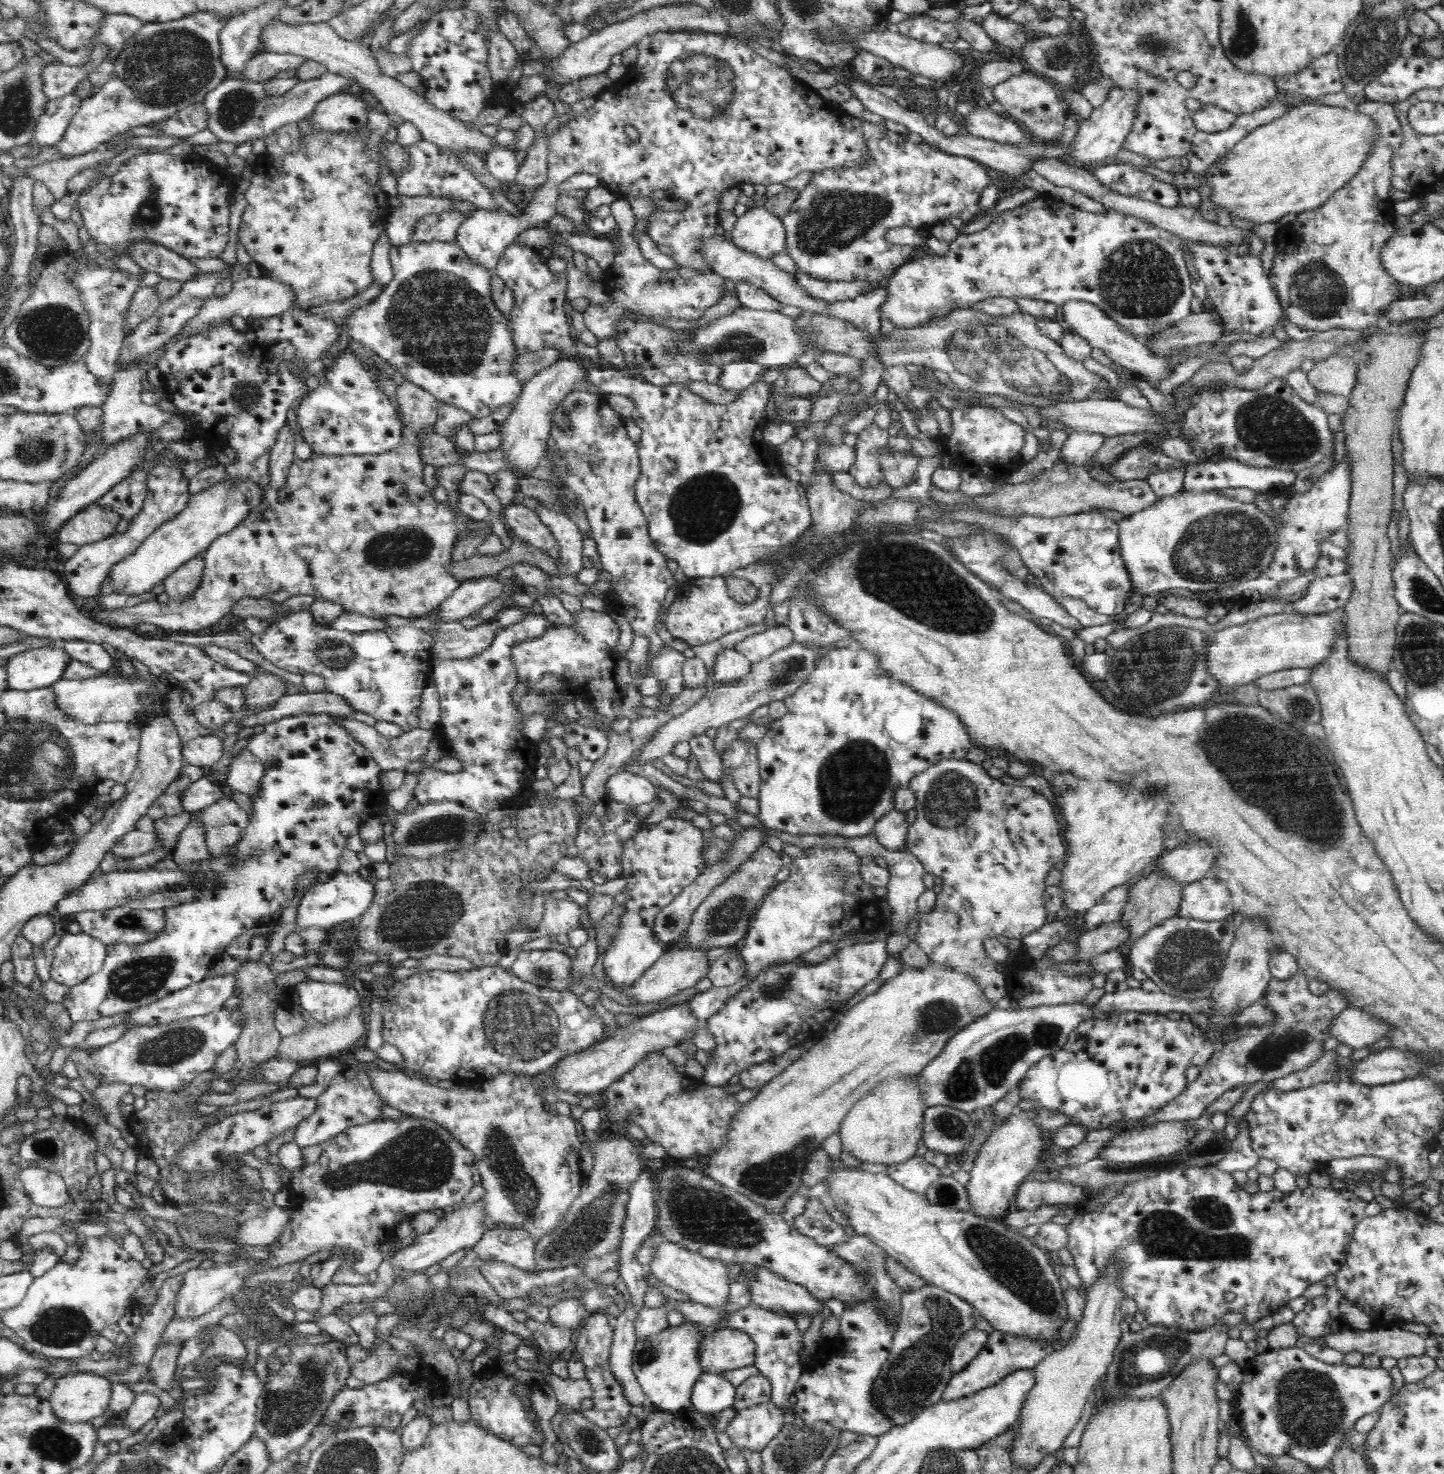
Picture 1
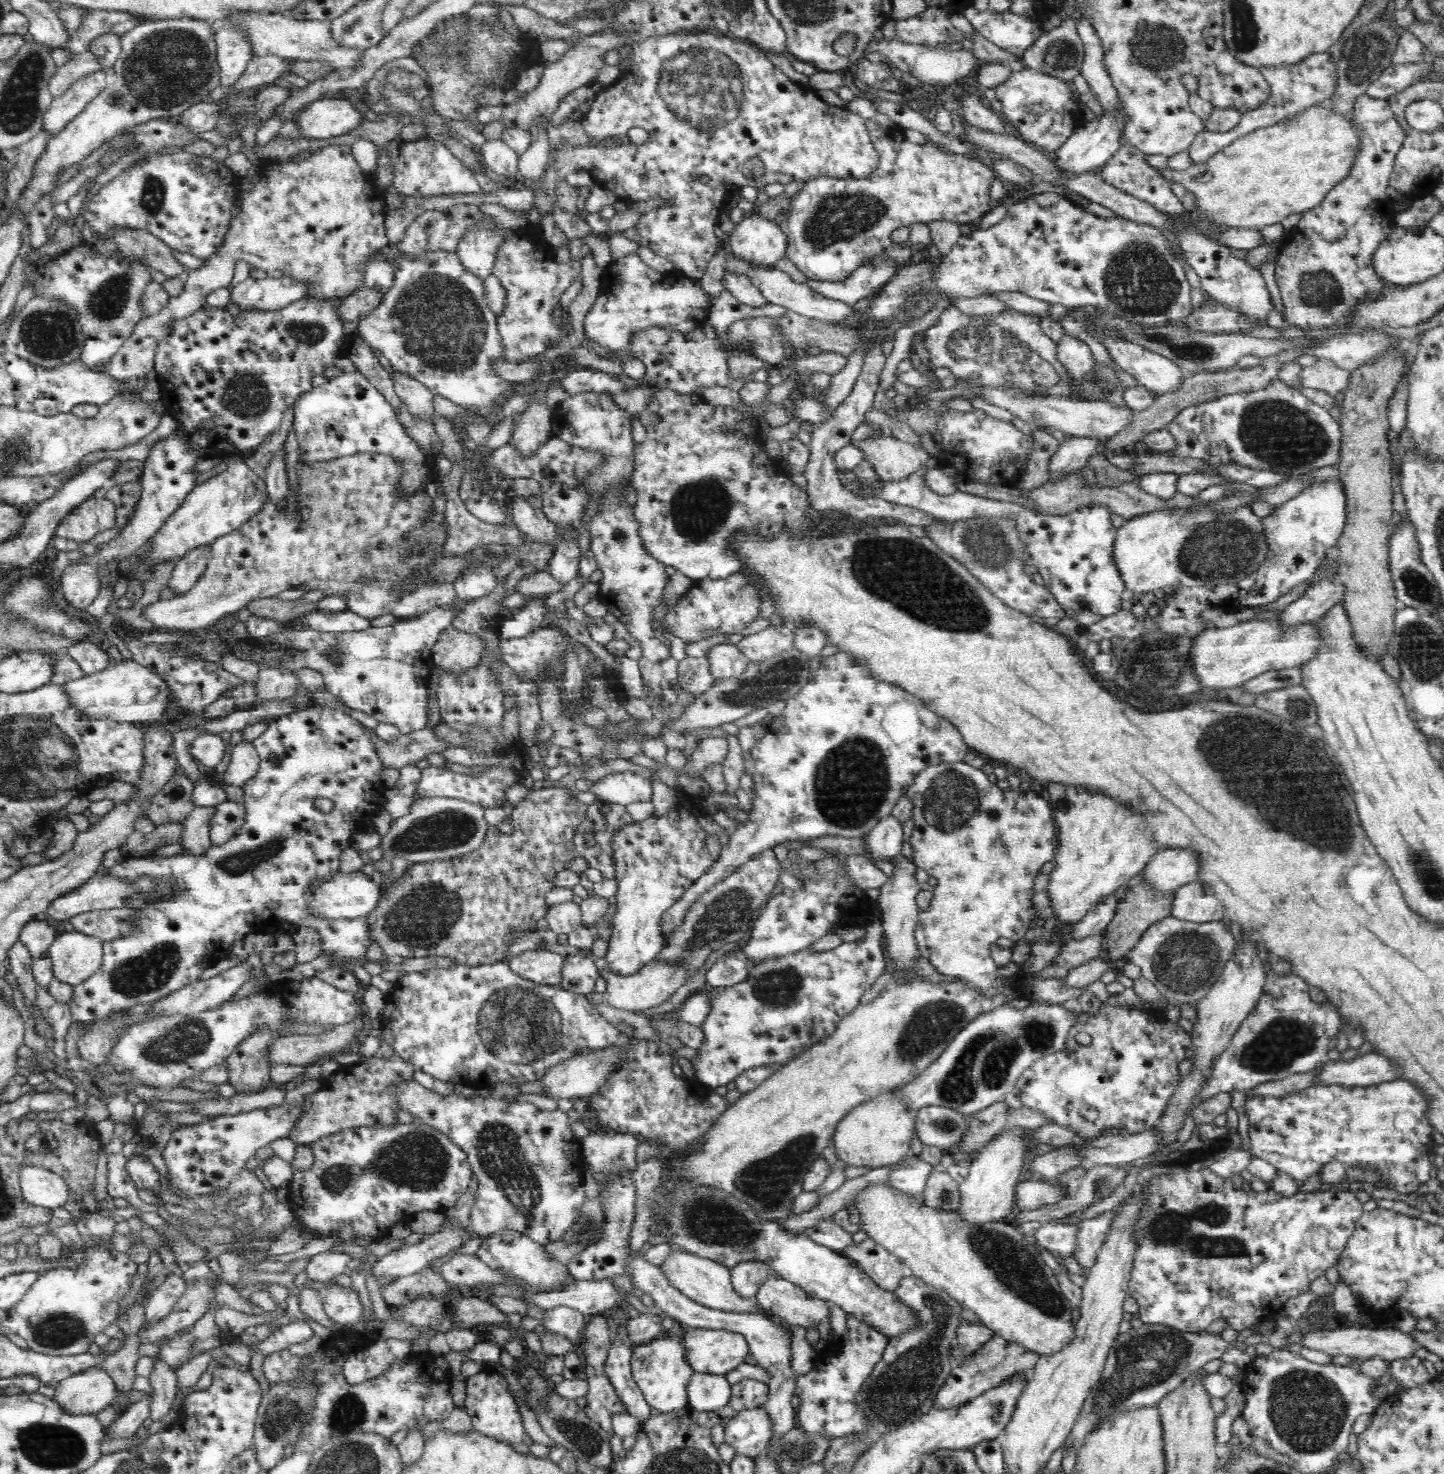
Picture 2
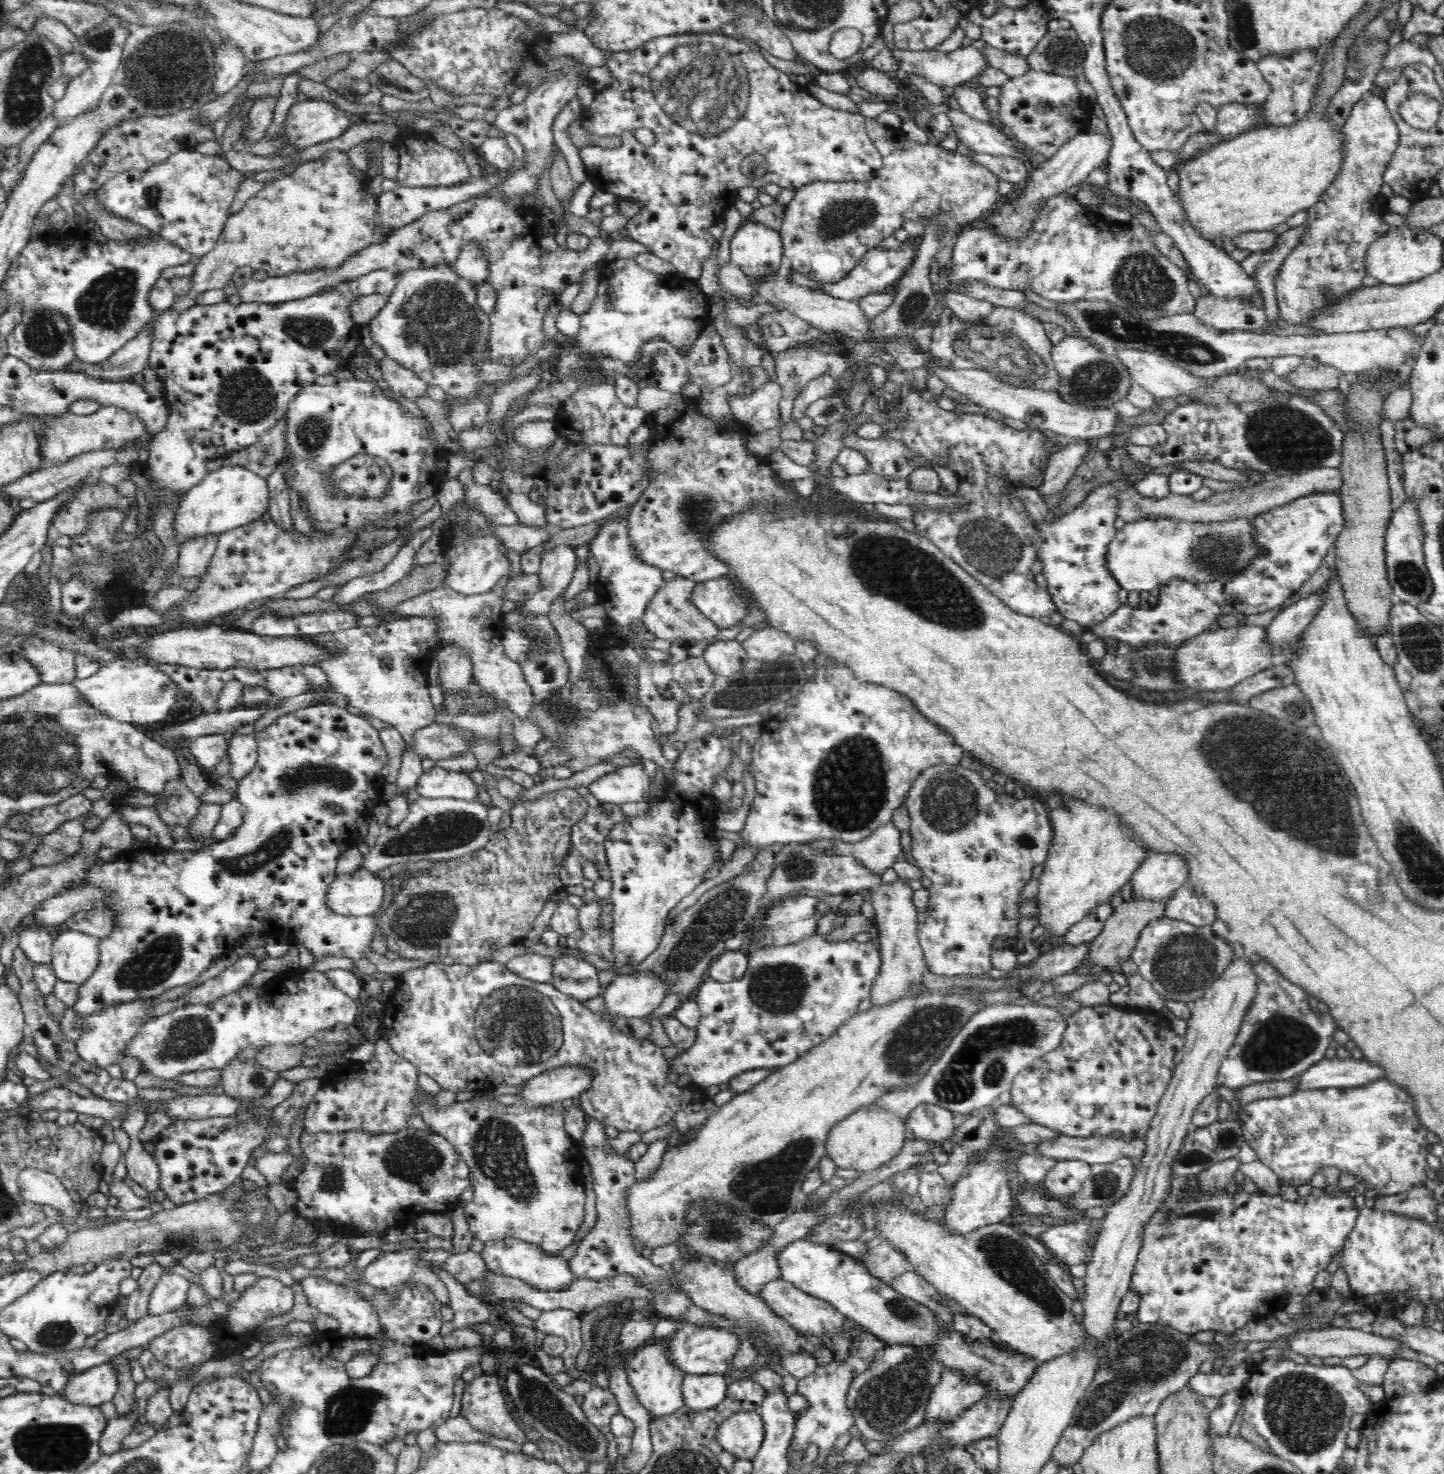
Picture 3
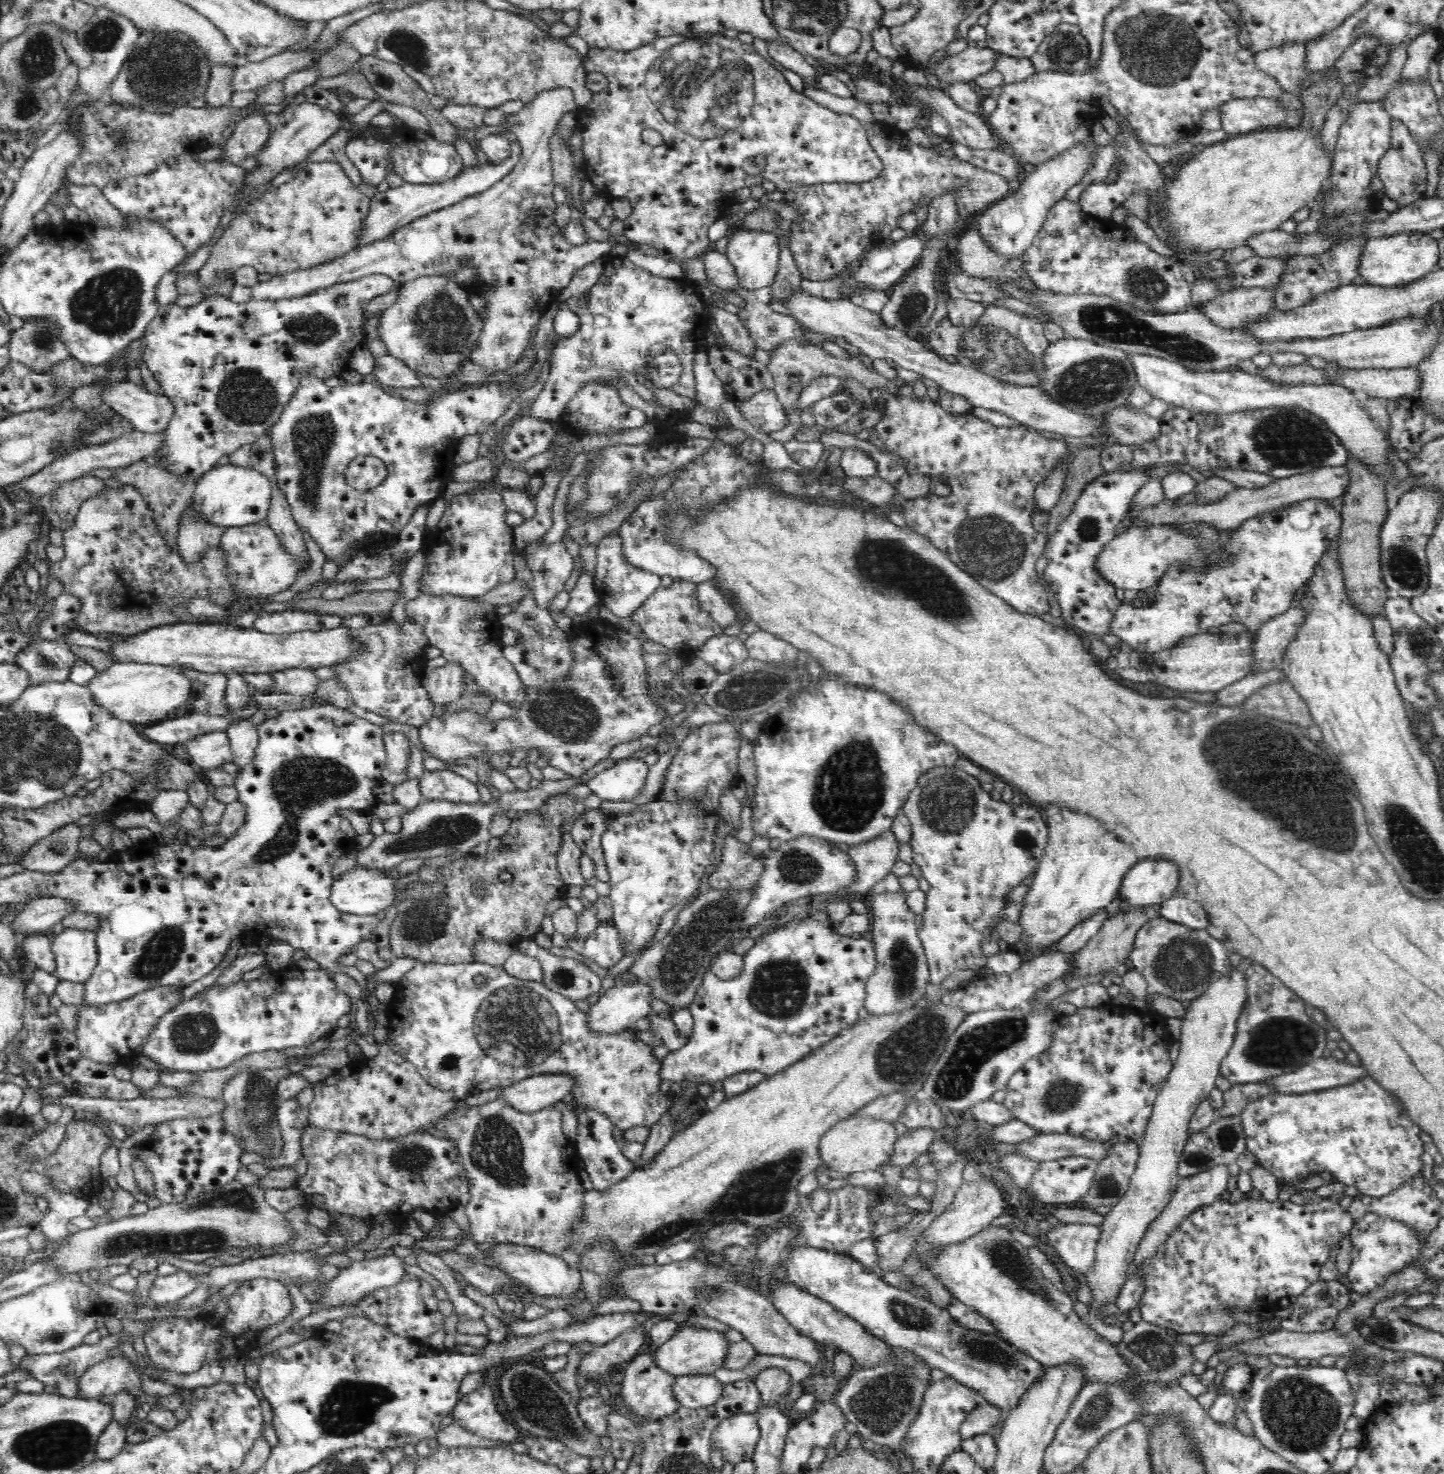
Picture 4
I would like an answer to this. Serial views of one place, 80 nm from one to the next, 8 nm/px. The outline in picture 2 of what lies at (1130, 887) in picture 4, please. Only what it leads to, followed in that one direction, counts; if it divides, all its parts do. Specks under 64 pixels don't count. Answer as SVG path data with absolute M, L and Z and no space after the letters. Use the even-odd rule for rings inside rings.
M1186 848L1163 849L1152 856L1142 872L1142 880L1148 881L1161 892L1178 890L1198 880L1200 876L1200 854Z

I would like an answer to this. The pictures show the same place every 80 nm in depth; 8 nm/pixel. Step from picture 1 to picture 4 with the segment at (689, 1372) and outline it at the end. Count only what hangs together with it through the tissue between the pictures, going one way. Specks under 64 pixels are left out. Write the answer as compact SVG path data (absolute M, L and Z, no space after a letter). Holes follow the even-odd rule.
M646 1347L638 1352L623 1366L621 1373L624 1376L621 1388L623 1401L627 1402L627 1406L630 1406L643 1419L657 1421L664 1416L671 1416L680 1408L681 1403L675 1394L678 1377L661 1368L659 1362L656 1361L654 1348Z

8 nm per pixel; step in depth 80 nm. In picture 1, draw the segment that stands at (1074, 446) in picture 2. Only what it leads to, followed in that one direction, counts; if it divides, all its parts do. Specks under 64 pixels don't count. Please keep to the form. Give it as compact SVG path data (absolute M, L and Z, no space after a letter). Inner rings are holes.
M1072 432L1066 442L1064 442L1060 461L1084 465L1092 460L1096 452L1106 443L1107 436L1096 432Z

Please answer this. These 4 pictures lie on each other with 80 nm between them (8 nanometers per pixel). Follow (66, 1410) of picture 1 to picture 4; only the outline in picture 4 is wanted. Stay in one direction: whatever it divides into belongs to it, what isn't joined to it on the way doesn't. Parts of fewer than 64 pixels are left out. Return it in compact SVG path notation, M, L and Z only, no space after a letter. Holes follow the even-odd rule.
M114 1356L102 1360L100 1364L92 1366L78 1380L78 1398L96 1401L102 1398L109 1400L116 1397L122 1390L128 1390L139 1396L142 1378L130 1362L128 1356Z

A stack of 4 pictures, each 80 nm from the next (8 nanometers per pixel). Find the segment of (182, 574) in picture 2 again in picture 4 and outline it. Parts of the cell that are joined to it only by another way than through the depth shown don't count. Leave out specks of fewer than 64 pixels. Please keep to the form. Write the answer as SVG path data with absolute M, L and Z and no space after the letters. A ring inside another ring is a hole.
M186 509L179 524L177 544L179 545L180 557L182 557L184 564L188 566L199 564L210 550L218 547L221 544L222 533L226 530L226 528L211 526L211 524L201 524L201 522L195 518L196 515L197 514L191 516L191 512Z

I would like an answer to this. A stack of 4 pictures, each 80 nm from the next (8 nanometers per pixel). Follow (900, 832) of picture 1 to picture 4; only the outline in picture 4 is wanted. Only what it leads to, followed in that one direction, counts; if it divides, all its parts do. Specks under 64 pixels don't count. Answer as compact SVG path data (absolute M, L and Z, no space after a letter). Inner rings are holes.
M890 828L868 842L847 845L846 852L858 867L858 880L845 895L861 893L867 896L876 882L892 872L900 854L900 846Z

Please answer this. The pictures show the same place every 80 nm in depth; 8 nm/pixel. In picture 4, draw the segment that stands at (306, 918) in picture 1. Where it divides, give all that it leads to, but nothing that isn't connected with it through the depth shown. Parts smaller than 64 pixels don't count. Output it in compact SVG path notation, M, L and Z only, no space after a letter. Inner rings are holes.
M358 865L341 874L332 884L332 905L344 914L377 915L393 905L395 882L387 871Z

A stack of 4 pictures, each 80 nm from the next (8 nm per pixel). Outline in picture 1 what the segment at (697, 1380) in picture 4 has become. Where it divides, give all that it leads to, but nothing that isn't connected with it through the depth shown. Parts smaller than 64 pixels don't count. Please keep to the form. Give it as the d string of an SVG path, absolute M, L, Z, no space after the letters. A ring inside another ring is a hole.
M704 1371L699 1382L694 1386L691 1402L702 1414L720 1414L733 1408L737 1388L716 1373Z

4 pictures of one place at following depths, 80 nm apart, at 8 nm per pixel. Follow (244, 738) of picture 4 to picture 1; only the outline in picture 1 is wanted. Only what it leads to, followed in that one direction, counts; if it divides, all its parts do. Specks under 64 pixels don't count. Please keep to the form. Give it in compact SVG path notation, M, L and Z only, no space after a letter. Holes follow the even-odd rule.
M244 748L229 765L227 784L233 791L241 792L252 799L262 788L262 776L264 776L264 763Z

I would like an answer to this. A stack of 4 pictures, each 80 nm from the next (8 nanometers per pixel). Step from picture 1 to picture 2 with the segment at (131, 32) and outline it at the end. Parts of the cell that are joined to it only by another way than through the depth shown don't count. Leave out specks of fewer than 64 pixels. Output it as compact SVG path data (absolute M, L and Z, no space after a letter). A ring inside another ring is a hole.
M89 10L89 16L84 20L82 28L66 47L70 48L73 54L80 54L90 51L90 44L104 34L113 34L121 39L142 22L138 19L128 13Z

